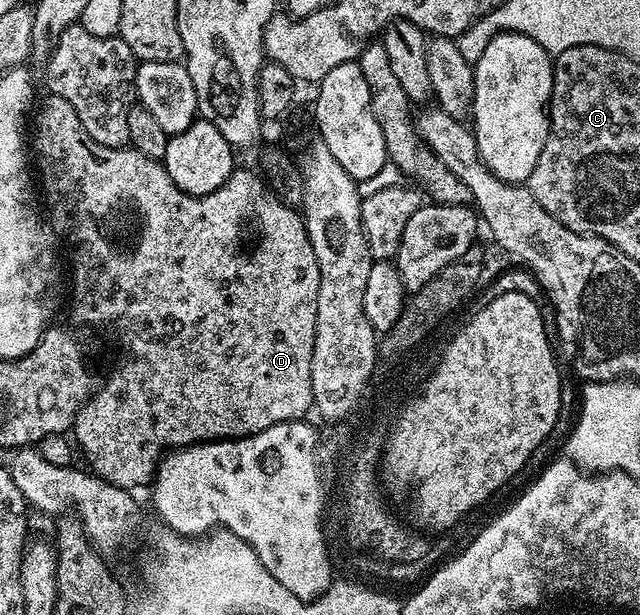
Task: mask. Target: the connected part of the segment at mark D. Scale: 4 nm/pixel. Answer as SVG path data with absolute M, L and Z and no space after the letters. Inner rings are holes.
M54 95L46 98L48 101L38 109L33 117L33 125L35 121L35 157L33 153L33 161L39 164L39 177L43 180L43 197L47 200L47 209L51 212L50 224L53 226L54 232L60 238L67 237L67 241L71 244L71 273L69 269L69 285L71 289L71 313L79 321L88 321L91 325L116 325L119 328L119 341L123 344L123 349L127 352L127 361L123 361L115 369L115 374L108 379L107 382L100 384L92 393L90 399L80 407L79 413L75 417L73 426L73 437L77 442L78 448L87 456L86 464L93 470L95 476L107 481L111 485L115 485L118 489L130 491L137 490L138 485L144 487L152 484L155 470L159 467L159 462L163 460L168 451L182 449L189 445L198 445L204 441L221 441L224 439L234 439L236 437L251 437L254 433L265 431L269 427L273 427L277 423L285 423L286 421L298 421L306 418L307 412L313 409L313 387L311 386L311 352L313 351L313 343L315 342L315 328L317 327L317 295L321 287L321 271L317 267L317 255L313 255L313 243L307 234L307 223L303 219L302 212L298 208L287 205L272 192L270 188L265 187L265 181L258 172L255 173L251 169L236 168L231 177L217 191L213 191L204 197L194 197L185 191L181 191L181 187L177 187L177 183L173 183L173 179L169 179L169 171L162 163L149 159L145 155L141 155L136 149L124 147L122 149L114 149L113 147L105 147L101 143L97 143L89 135L89 131L85 131L85 126L81 123L81 119L77 119L77 111L73 111L73 107L69 107L69 103L64 97L56 97ZM246 221L255 221L255 229L259 232L259 242L255 245L252 253L242 253L239 250L239 236L243 233L243 224Z

